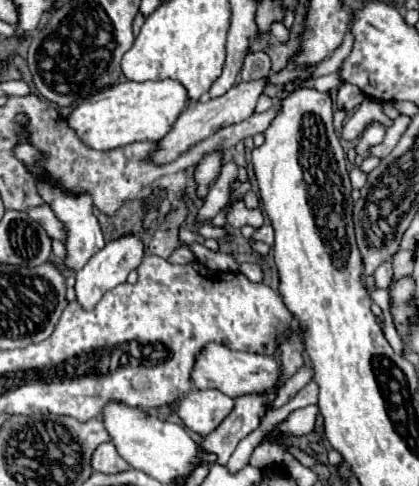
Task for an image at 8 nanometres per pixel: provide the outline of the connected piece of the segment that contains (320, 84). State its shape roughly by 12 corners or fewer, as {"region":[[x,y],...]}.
{"region":[[338,74],[305,81],[301,87],[328,92],[340,84]]}

